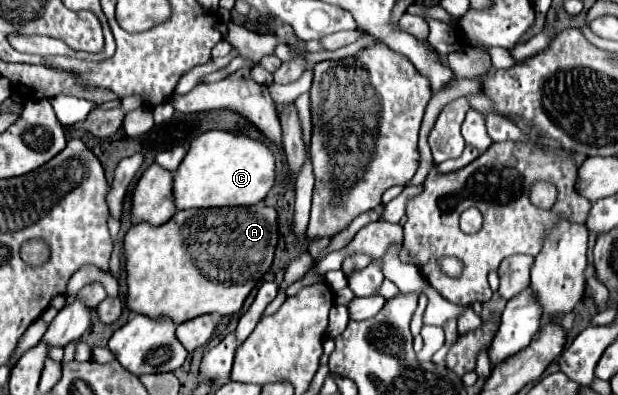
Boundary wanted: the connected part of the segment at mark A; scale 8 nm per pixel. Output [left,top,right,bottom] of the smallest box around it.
[123,206,277,324]

